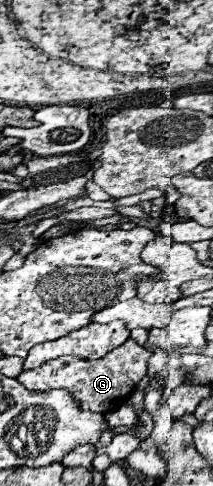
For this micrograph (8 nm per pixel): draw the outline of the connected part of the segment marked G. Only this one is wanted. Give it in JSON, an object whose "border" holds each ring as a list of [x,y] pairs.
{"border":[[[128,338],[122,346],[114,348],[100,360],[86,360],[78,356],[58,356],[56,360],[48,360],[40,364],[40,368],[22,370],[18,374],[18,382],[24,384],[28,390],[52,390],[52,388],[66,388],[78,400],[78,404],[90,412],[112,412],[120,404],[124,404],[134,386],[144,378],[148,370],[148,358],[152,352],[144,346],[138,346],[132,338]]]}

